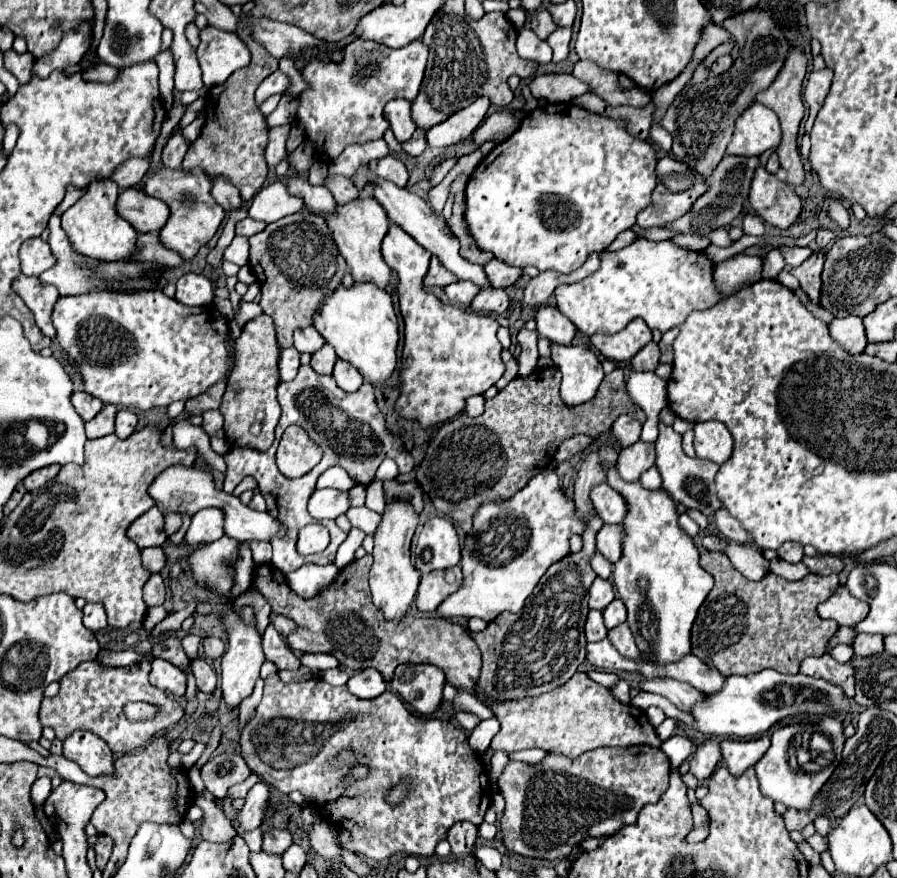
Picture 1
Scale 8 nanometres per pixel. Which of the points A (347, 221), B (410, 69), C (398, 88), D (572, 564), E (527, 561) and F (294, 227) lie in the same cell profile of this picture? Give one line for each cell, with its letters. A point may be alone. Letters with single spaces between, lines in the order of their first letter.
A
B C
D
E
F

